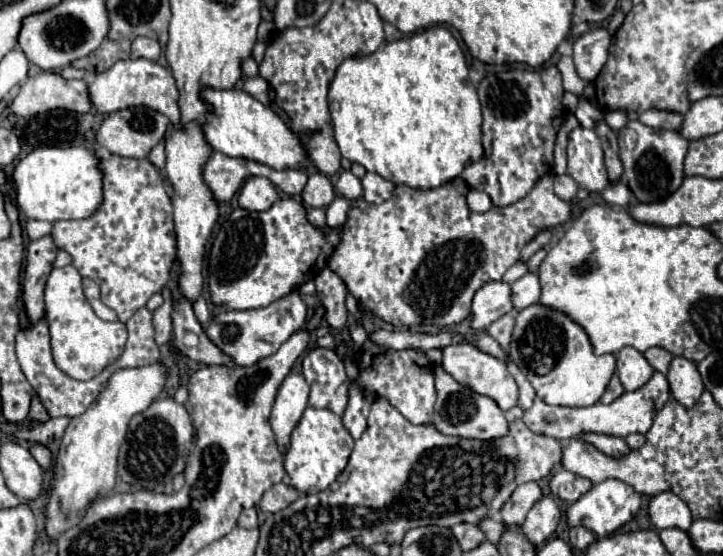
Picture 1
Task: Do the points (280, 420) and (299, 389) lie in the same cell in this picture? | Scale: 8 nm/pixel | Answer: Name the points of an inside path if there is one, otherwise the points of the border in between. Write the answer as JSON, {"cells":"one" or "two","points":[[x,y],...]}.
{"cells":"one","points":[[286,409]]}

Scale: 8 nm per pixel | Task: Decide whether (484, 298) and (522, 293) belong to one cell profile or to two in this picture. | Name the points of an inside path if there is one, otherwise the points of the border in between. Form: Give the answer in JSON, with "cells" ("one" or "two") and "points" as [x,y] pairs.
{"cells":"two","points":[[511,284],[512,302],[514,305],[515,312]]}

